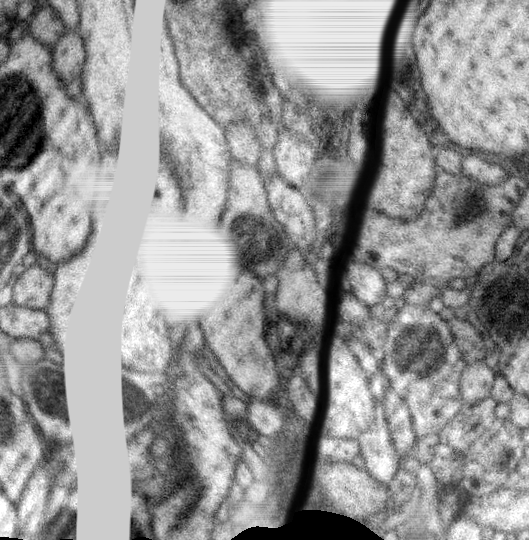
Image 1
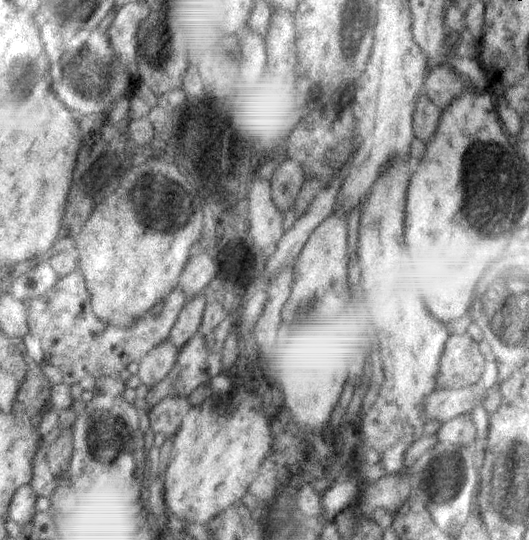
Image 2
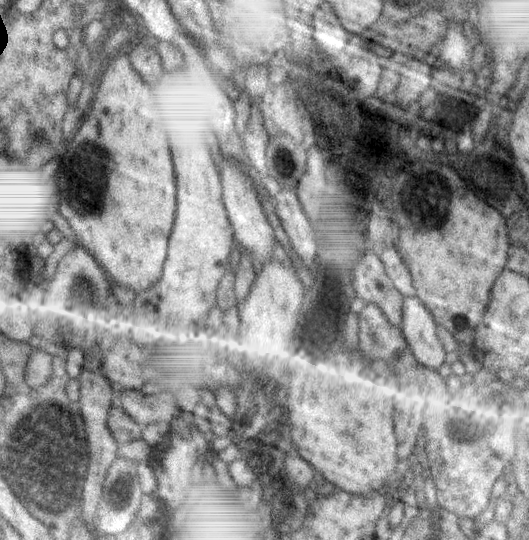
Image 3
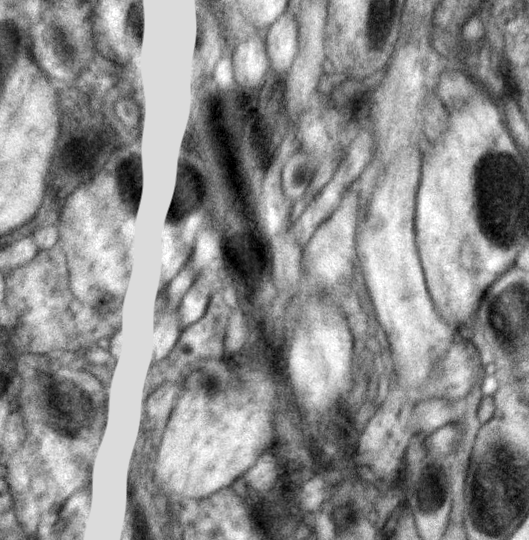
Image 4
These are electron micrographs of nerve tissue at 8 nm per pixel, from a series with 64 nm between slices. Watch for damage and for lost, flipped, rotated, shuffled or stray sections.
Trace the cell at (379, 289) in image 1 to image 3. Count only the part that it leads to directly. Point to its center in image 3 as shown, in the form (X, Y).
(417, 324)

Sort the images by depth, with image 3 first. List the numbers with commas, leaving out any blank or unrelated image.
3, 4, 2, 1

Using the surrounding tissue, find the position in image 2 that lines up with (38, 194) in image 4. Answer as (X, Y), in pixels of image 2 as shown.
(53, 224)

